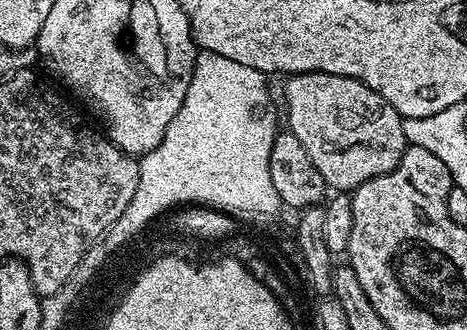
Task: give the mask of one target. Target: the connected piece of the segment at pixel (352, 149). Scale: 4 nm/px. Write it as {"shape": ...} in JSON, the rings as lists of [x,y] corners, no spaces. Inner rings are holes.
{"shape":[[[301,72],[286,77],[283,84],[283,104],[287,107],[286,127],[297,134],[297,142],[305,146],[313,166],[317,166],[321,178],[325,178],[328,189],[339,194],[350,194],[360,188],[369,178],[389,174],[399,167],[408,148],[403,129],[404,117],[399,115],[381,94],[369,90],[360,80],[344,76],[330,76],[324,72]]]}

